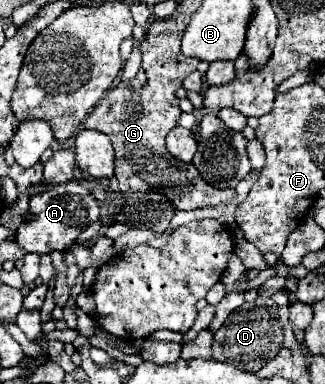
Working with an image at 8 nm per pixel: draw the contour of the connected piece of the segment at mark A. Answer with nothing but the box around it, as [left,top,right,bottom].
[16,180,100,254]

